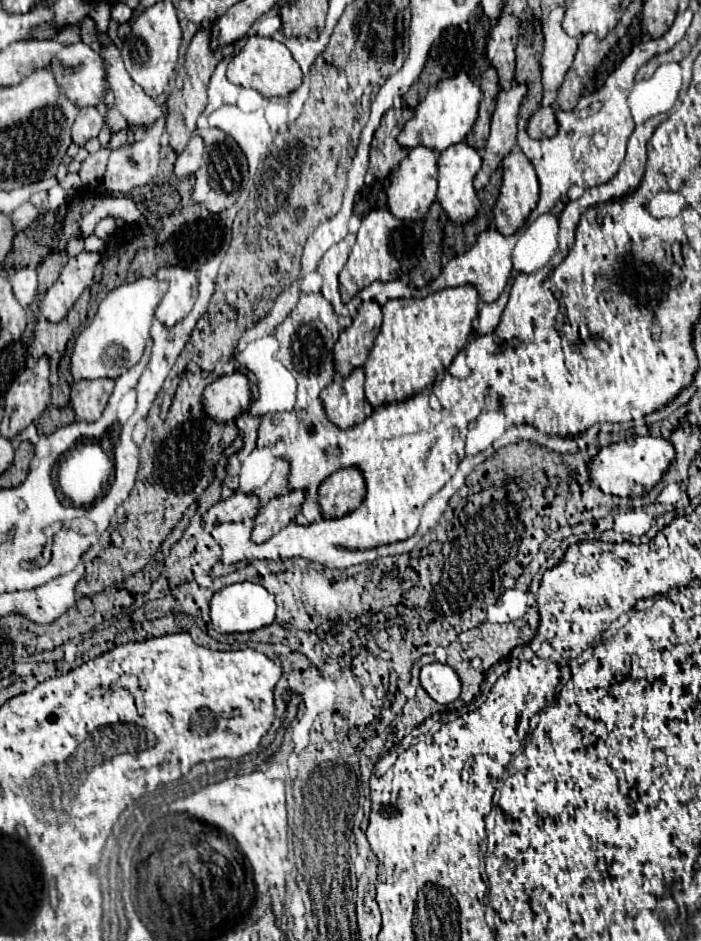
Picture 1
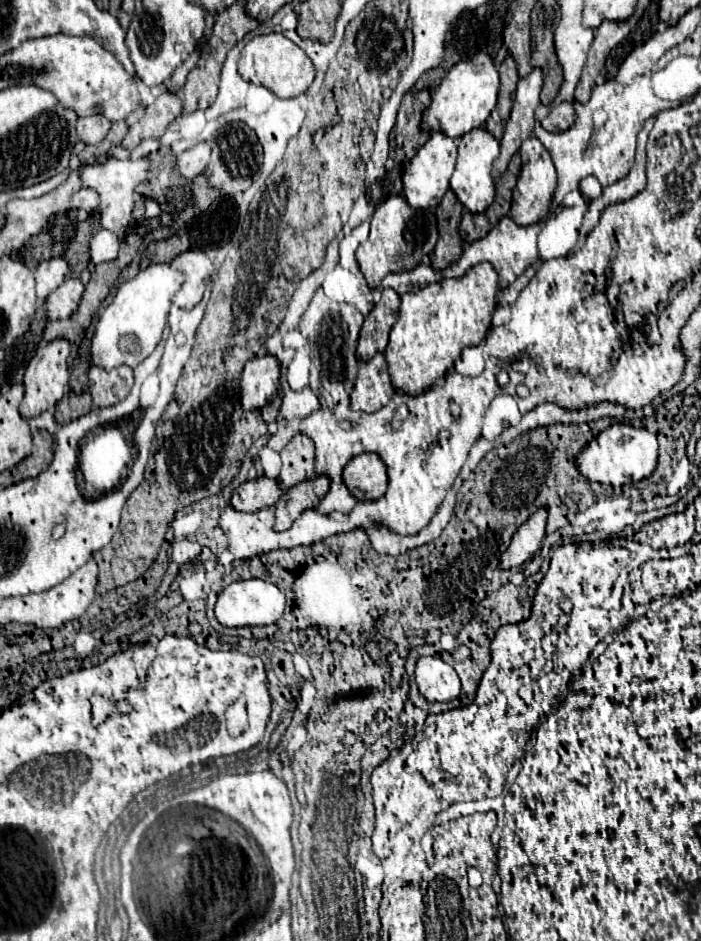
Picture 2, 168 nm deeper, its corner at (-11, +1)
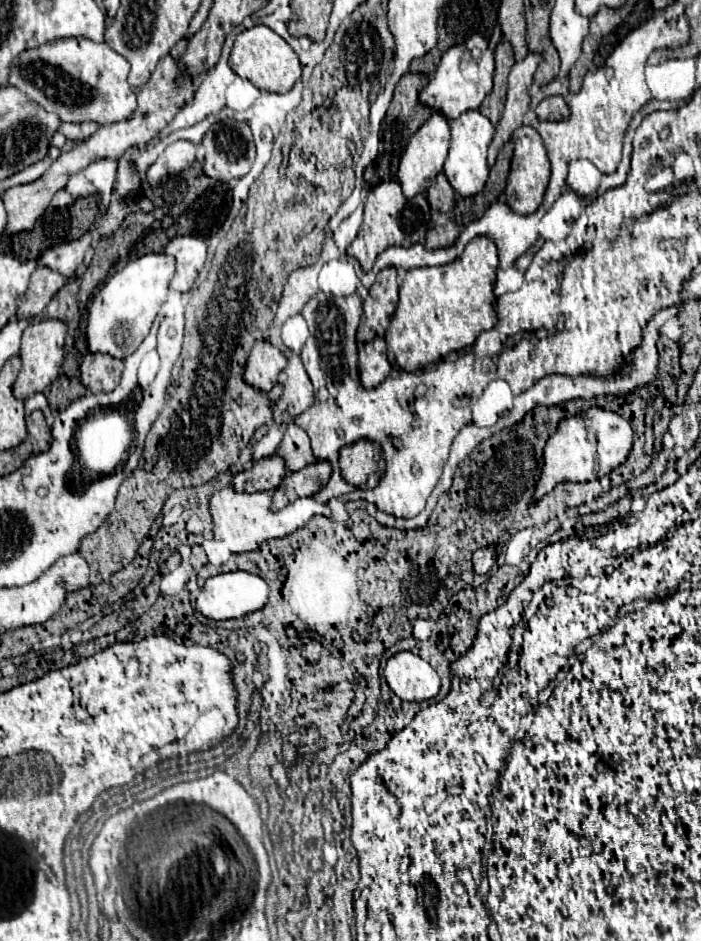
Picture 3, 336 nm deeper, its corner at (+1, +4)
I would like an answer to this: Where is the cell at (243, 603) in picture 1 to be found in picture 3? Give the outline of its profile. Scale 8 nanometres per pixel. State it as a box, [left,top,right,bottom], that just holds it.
[196,570,268,620]

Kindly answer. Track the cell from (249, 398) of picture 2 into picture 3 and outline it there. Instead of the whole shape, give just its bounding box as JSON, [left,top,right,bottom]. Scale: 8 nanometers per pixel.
[244,340,288,392]

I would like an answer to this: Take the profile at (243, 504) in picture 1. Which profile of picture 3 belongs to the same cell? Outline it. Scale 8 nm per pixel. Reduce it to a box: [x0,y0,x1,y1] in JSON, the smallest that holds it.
[232,454,286,492]

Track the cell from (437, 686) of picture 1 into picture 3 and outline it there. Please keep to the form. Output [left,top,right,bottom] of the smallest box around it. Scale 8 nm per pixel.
[384,652,440,702]

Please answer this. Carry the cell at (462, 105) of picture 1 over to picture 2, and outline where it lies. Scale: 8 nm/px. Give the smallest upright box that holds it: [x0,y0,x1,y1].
[422,53,498,139]

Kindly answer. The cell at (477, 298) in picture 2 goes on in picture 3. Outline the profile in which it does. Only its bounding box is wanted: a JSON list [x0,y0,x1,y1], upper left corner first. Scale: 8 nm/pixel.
[386,236,498,372]

